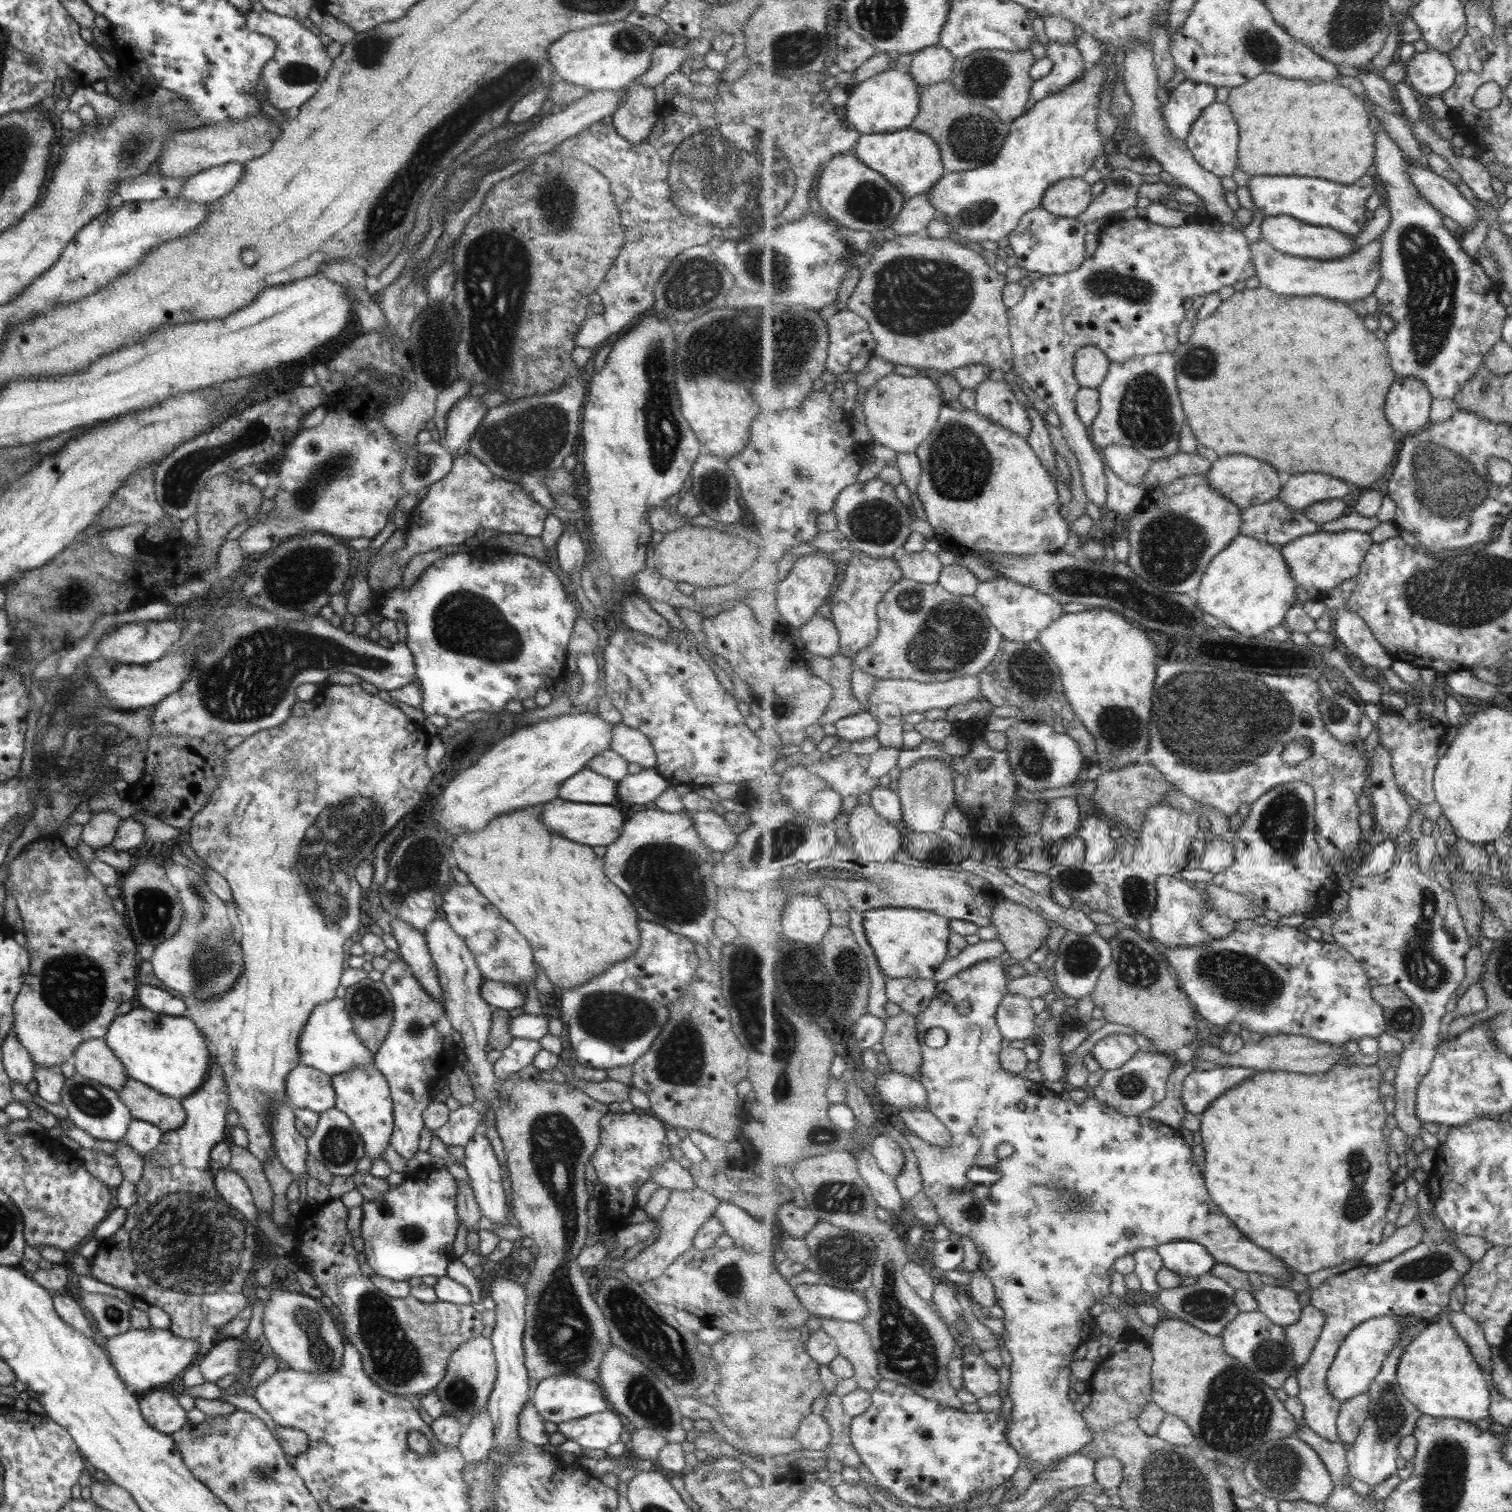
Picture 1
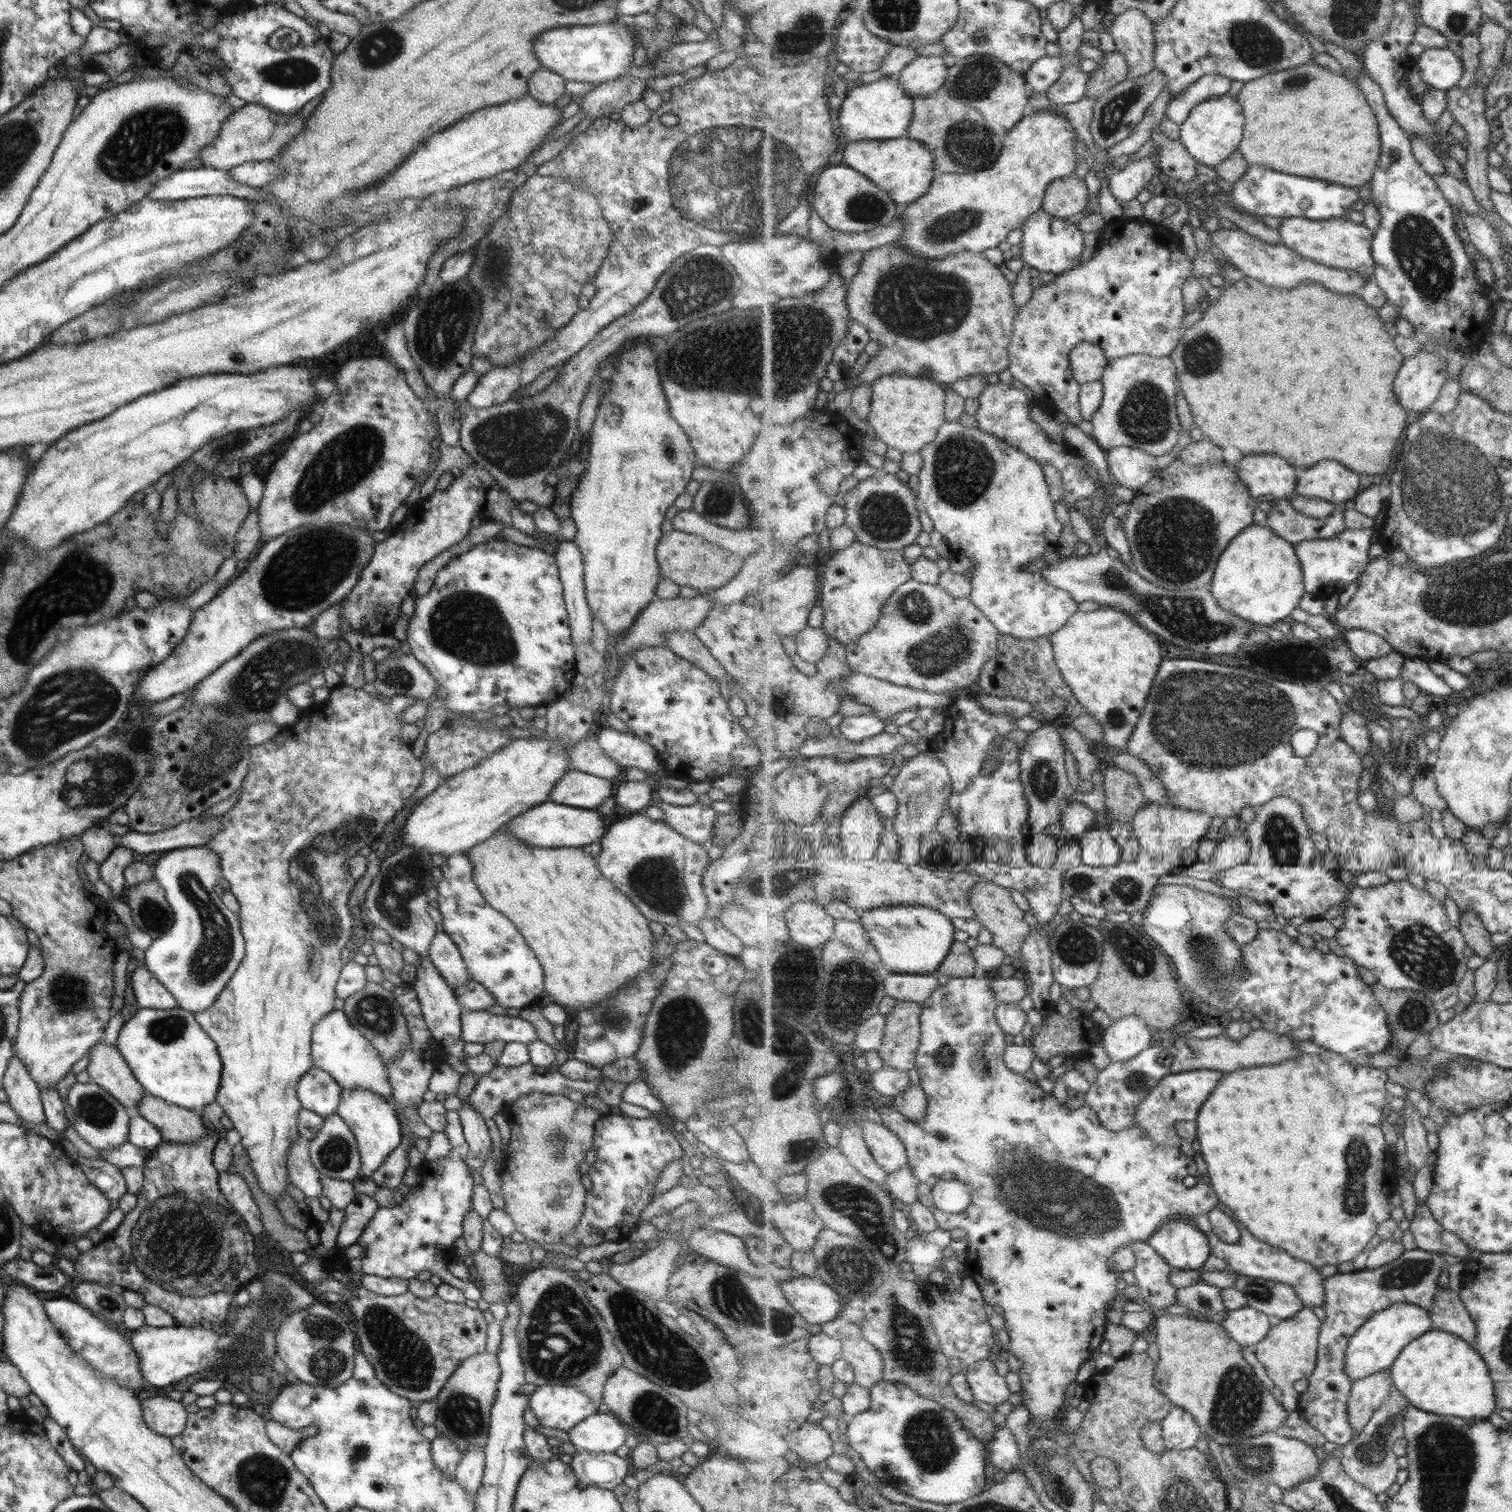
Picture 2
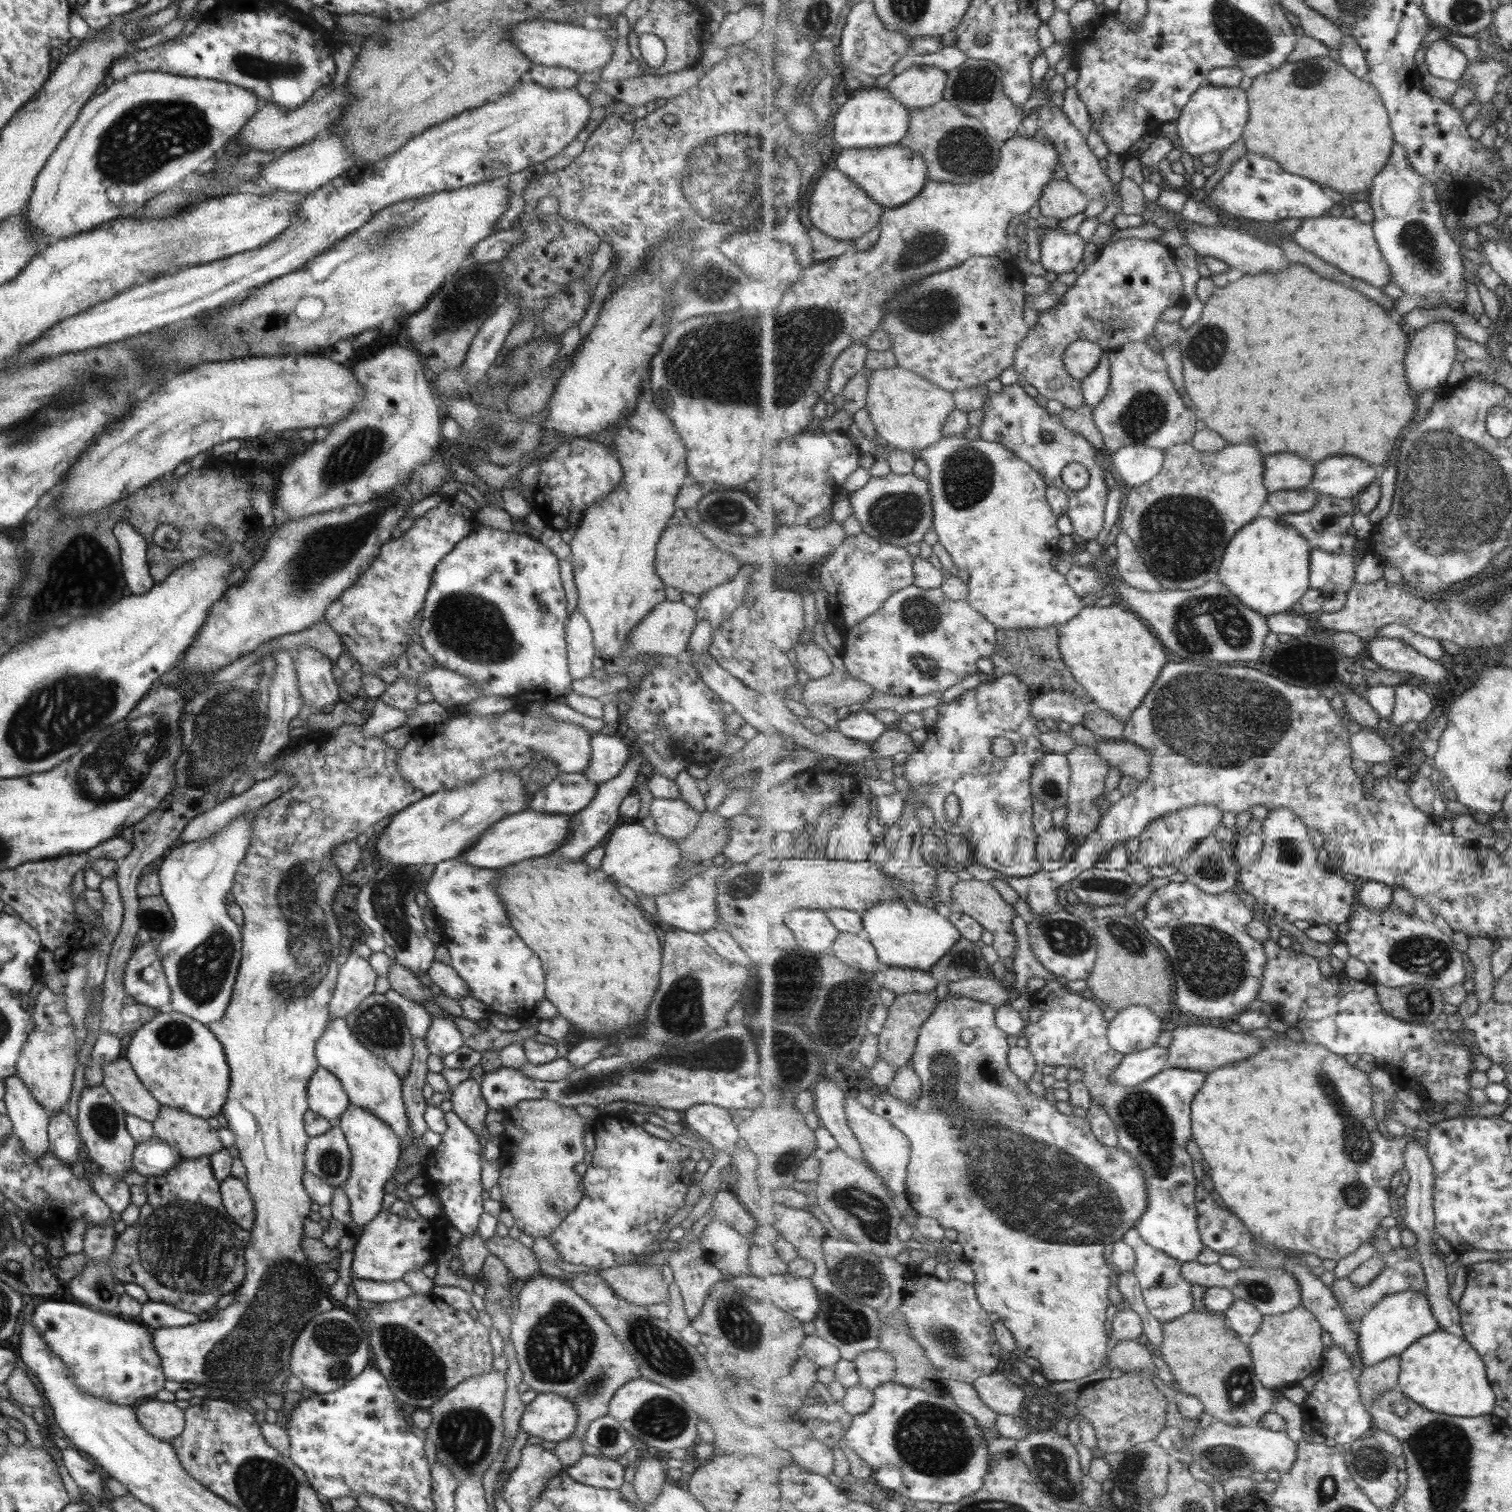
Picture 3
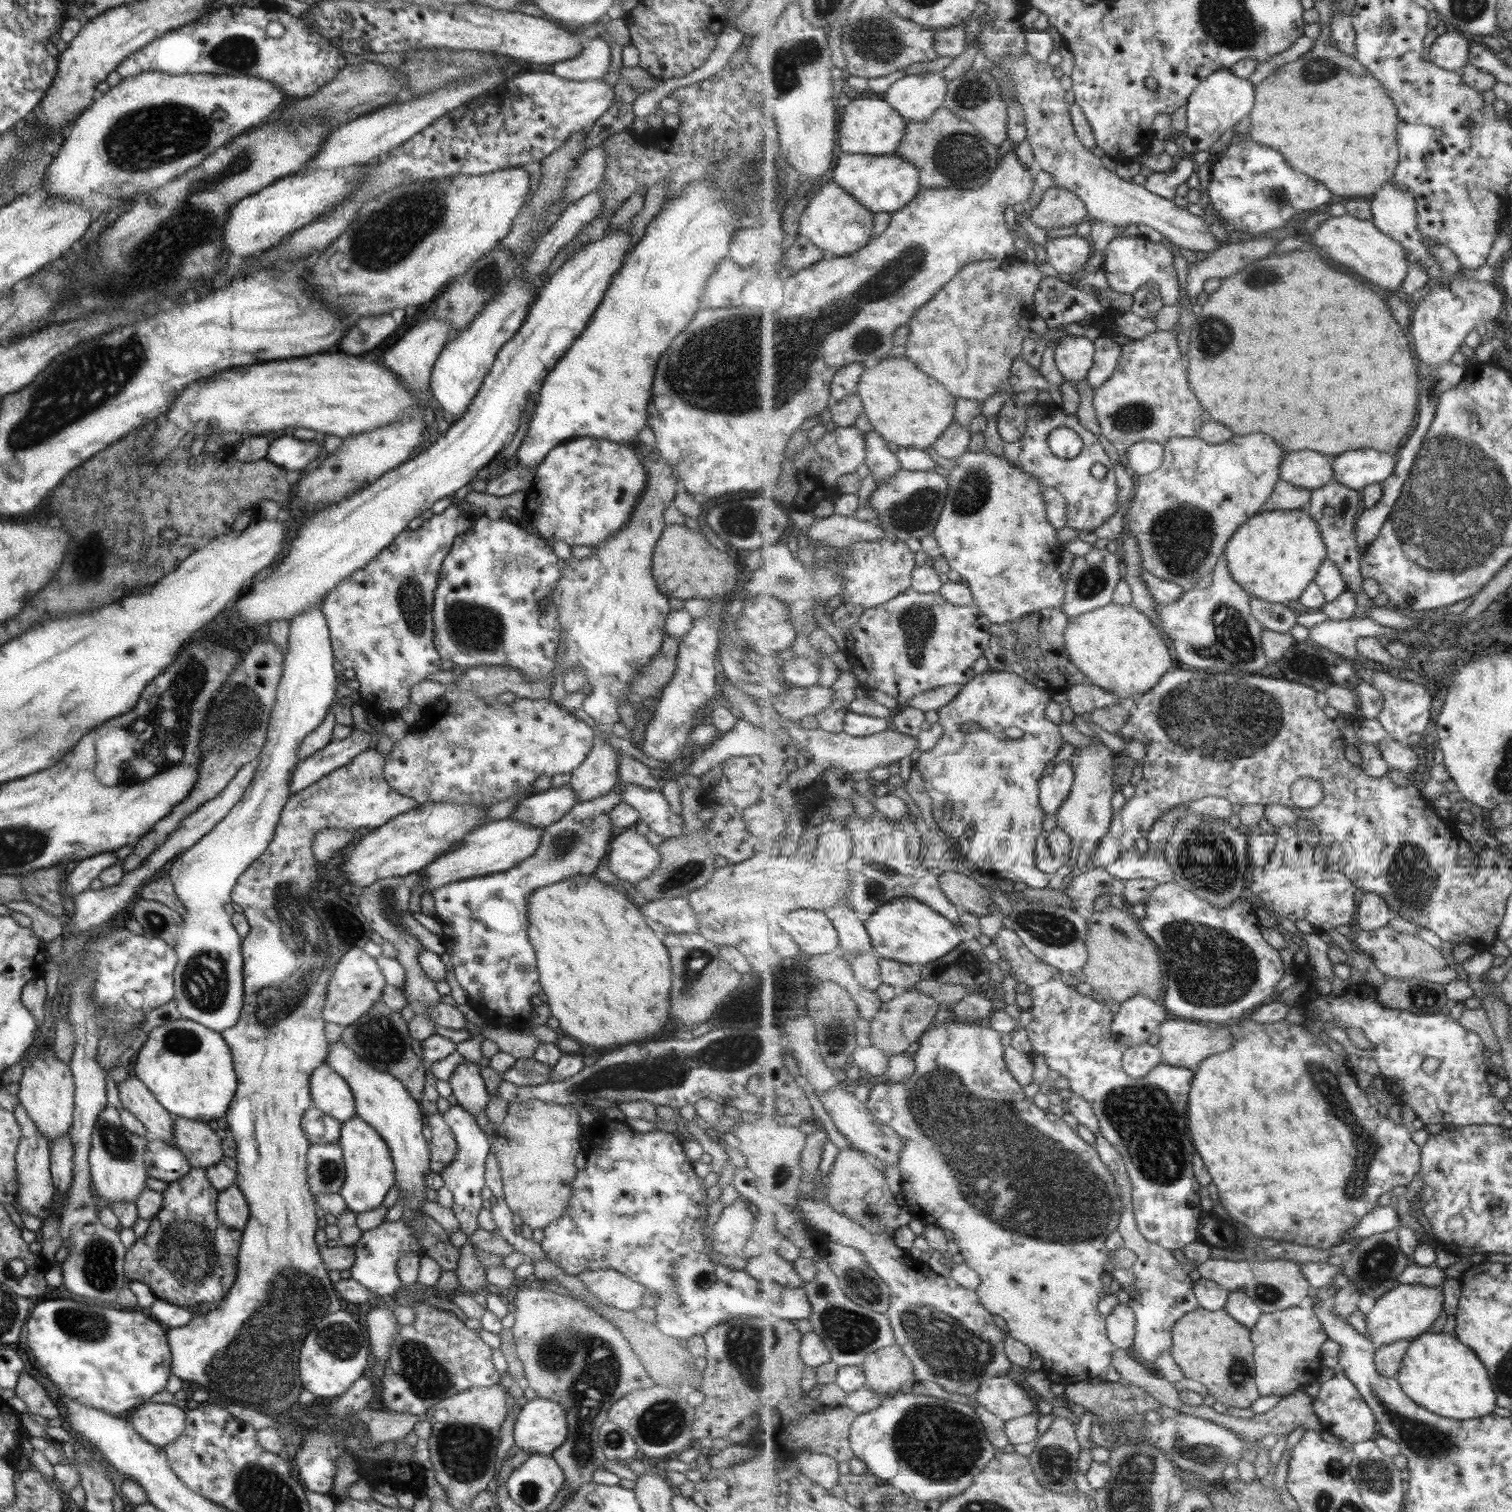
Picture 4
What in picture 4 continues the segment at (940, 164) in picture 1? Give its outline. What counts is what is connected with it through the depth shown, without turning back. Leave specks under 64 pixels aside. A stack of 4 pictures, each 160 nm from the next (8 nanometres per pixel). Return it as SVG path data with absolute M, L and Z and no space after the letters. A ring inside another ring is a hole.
M848 154L838 156L838 166L833 170L833 181L838 182L849 194L853 195L874 213L891 213L903 210L920 193L920 174L916 166L899 154L875 156L869 154Z

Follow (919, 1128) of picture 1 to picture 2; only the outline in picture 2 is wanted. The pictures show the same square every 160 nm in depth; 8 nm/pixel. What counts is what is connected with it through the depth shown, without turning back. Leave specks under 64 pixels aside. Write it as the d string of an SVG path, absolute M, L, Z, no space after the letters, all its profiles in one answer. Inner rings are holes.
M915 1078L907 1091L899 1093L895 1097L893 1106L895 1106L896 1111L907 1119L911 1119L913 1123L923 1124L925 1117L927 1117L928 1101L928 1095L921 1083Z

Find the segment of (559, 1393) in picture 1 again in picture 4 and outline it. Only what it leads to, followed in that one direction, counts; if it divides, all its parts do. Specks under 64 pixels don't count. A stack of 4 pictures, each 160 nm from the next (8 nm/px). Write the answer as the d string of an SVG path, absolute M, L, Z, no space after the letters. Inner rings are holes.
M534 1397L520 1403L512 1431L514 1445L531 1454L551 1455L568 1433L565 1411L546 1398Z

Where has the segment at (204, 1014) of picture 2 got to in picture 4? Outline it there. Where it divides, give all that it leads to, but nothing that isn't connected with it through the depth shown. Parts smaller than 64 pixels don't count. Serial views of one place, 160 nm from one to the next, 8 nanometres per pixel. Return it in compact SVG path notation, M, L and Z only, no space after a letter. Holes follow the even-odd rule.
M365 750L357 756L353 756L349 762L343 766L338 766L330 770L325 776L317 779L303 790L289 795L286 798L285 804L281 807L281 812L278 814L277 822L273 827L273 836L270 838L269 844L265 850L239 875L237 882L231 891L230 902L235 902L243 911L244 917L248 924L248 931L240 941L240 953L242 956L242 1005L237 1017L237 1020L228 1029L221 1030L220 1035L229 1047L231 1058L233 1062L233 1070L237 1079L235 1094L233 1100L225 1112L225 1120L229 1128L227 1133L234 1137L236 1145L235 1162L237 1162L237 1170L235 1174L235 1186L243 1193L244 1199L248 1206L248 1221L245 1224L245 1229L241 1233L241 1243L239 1244L237 1254L237 1268L236 1279L233 1281L229 1292L220 1301L216 1309L204 1310L202 1315L192 1318L185 1326L175 1328L168 1328L165 1331L165 1338L170 1354L170 1371L171 1375L177 1377L180 1381L187 1381L189 1383L201 1384L205 1390L213 1390L217 1394L223 1394L227 1398L235 1398L241 1402L249 1402L249 1404L257 1404L263 1406L266 1410L267 1416L270 1412L275 1414L287 1414L287 1410L292 1404L297 1403L297 1396L302 1391L303 1386L299 1377L298 1371L298 1354L300 1353L301 1343L307 1336L307 1333L319 1322L325 1315L331 1314L341 1308L340 1297L334 1289L333 1283L329 1281L327 1270L324 1267L323 1261L318 1253L318 1246L315 1245L314 1235L318 1229L315 1217L315 1208L317 1204L314 1202L313 1194L308 1189L307 1176L305 1174L305 1160L306 1150L310 1143L305 1139L301 1131L300 1121L302 1115L309 1109L311 1098L309 1096L309 1077L310 1074L318 1066L321 1066L326 1059L328 1051L327 1040L325 1039L325 1032L323 1031L322 1008L326 999L326 988L328 980L332 973L332 963L325 958L325 946L327 946L327 938L325 938L325 930L323 930L323 922L317 918L317 914L313 912L313 908L309 906L309 888L315 884L317 870L315 869L315 860L312 856L312 840L313 837L325 829L343 829L353 833L357 828L375 829L383 823L396 817L398 814L411 810L418 804L408 796L399 794L397 791L391 790L391 787L386 783L383 776L384 769L384 754L377 754L375 750Z

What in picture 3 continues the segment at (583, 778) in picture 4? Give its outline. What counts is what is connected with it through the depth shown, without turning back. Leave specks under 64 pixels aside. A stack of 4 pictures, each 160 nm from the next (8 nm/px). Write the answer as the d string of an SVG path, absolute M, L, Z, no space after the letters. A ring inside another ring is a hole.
M612 731L592 734L590 747L589 767L583 775L598 785L617 776L631 758L629 748Z

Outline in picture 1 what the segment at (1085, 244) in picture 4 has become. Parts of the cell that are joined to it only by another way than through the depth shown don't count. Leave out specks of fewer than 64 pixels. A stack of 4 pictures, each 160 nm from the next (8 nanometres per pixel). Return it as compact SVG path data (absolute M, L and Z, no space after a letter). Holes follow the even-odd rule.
M1040 207L1024 214L1017 228L1009 234L1008 242L1022 269L1041 275L1063 275L1081 269L1085 262L1085 236L1087 228L1078 217L1057 216Z

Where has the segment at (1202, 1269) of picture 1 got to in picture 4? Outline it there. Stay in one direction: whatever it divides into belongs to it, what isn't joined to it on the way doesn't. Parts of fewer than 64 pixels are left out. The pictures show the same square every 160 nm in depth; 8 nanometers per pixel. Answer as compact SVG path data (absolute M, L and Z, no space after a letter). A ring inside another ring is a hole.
M1004 926L1001 932L994 938L993 942L999 947L1001 951L1002 958L1006 958L1011 966L1011 971L1013 972L1014 978L1018 982L1024 982L1027 985L1027 992L1032 1000L1032 1006L1029 1009L1032 1014L1032 1020L1026 1027L1029 1033L1029 1038L1031 1039L1033 1046L1033 1055L1041 1057L1046 1061L1049 1069L1057 1070L1062 1076L1069 1080L1070 1091L1077 1095L1081 1095L1081 1098L1085 1098L1085 1101L1091 1104L1093 1111L1096 1112L1096 1116L1099 1118L1101 1133L1119 1152L1121 1158L1123 1158L1126 1170L1130 1176L1131 1182L1133 1183L1133 1208L1136 1214L1136 1221L1138 1222L1138 1227L1140 1228L1141 1234L1145 1236L1150 1242L1155 1242L1160 1246L1168 1248L1174 1252L1178 1249L1185 1248L1187 1244L1191 1244L1197 1241L1198 1231L1197 1224L1199 1224L1199 1214L1201 1214L1201 1196L1199 1196L1199 1182L1195 1178L1195 1172L1193 1172L1193 1142L1191 1138L1187 1136L1189 1132L1189 1114L1187 1114L1187 1102L1189 1102L1189 1092L1192 1090L1192 1082L1196 1077L1196 1071L1179 1066L1170 1065L1167 1062L1162 1062L1155 1070L1150 1072L1145 1078L1131 1078L1124 1069L1124 1052L1127 1050L1125 1044L1121 1044L1117 1039L1114 1038L1112 1033L1112 1024L1114 1018L1113 1012L1109 1010L1109 1003L1101 1004L1097 1000L1093 1000L1093 994L1085 996L1085 994L1079 994L1077 990L1065 983L1063 973L1054 966L1047 964L1044 960L1041 960L1036 954L1033 954L1032 950L1029 950L1028 946L1021 940L1019 934L1016 930Z

